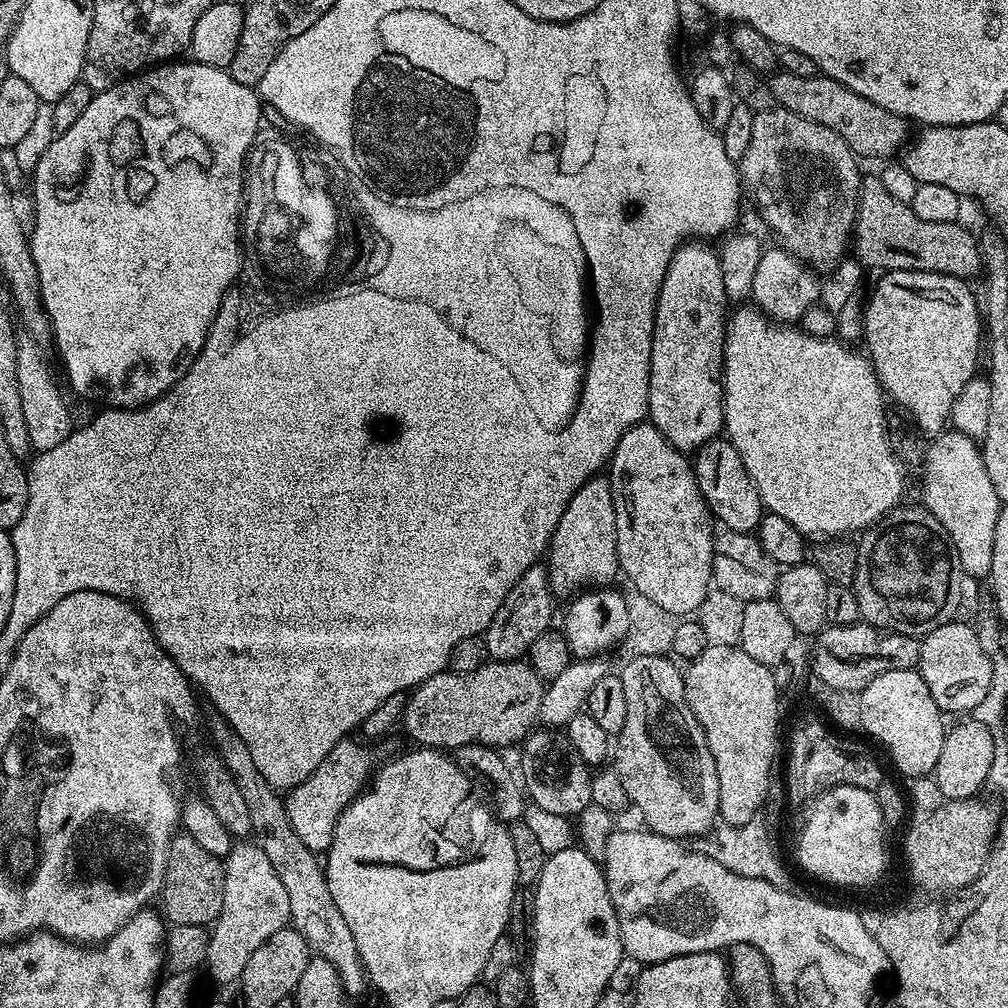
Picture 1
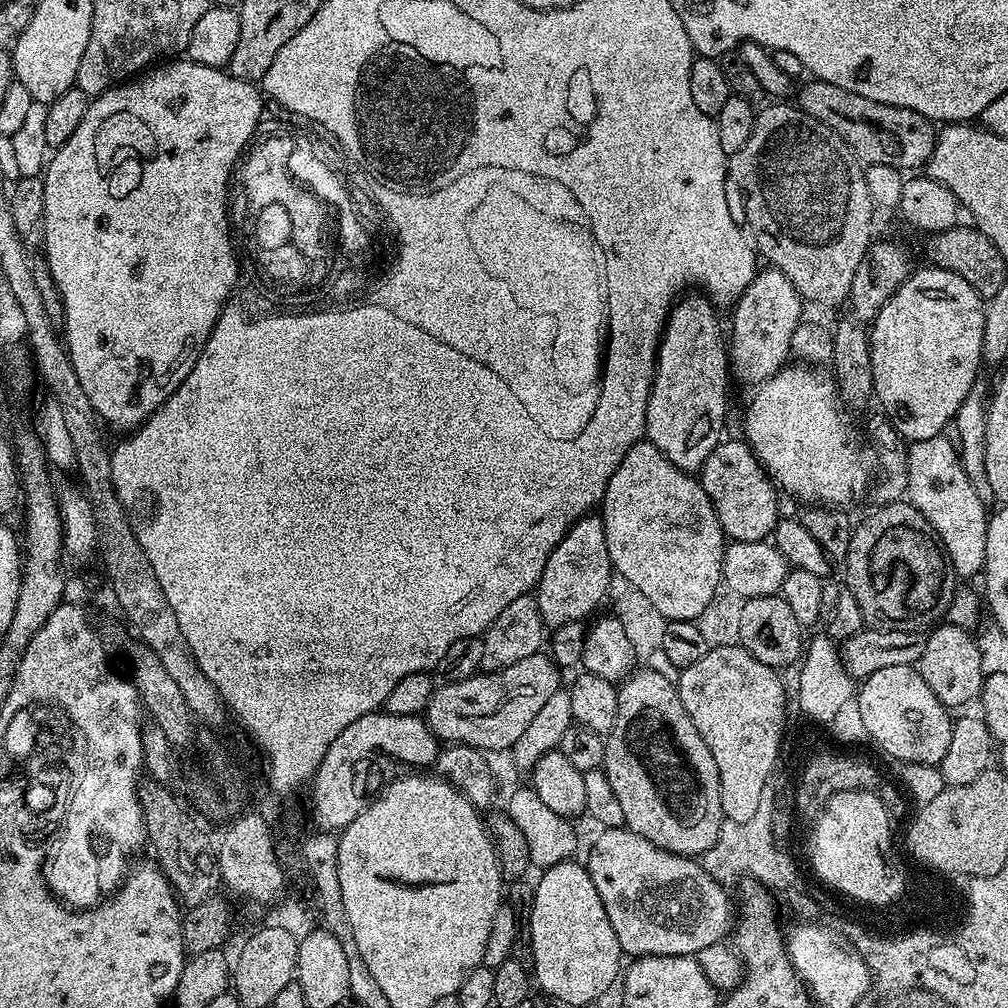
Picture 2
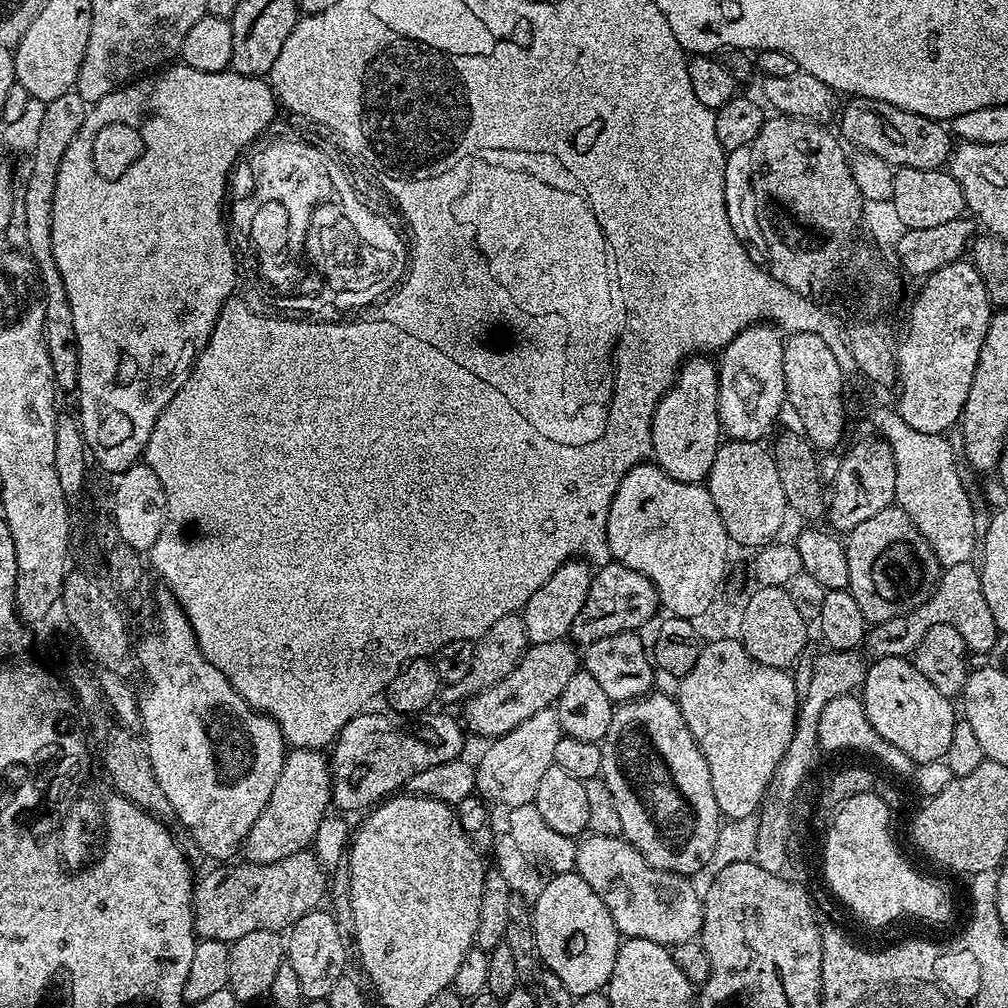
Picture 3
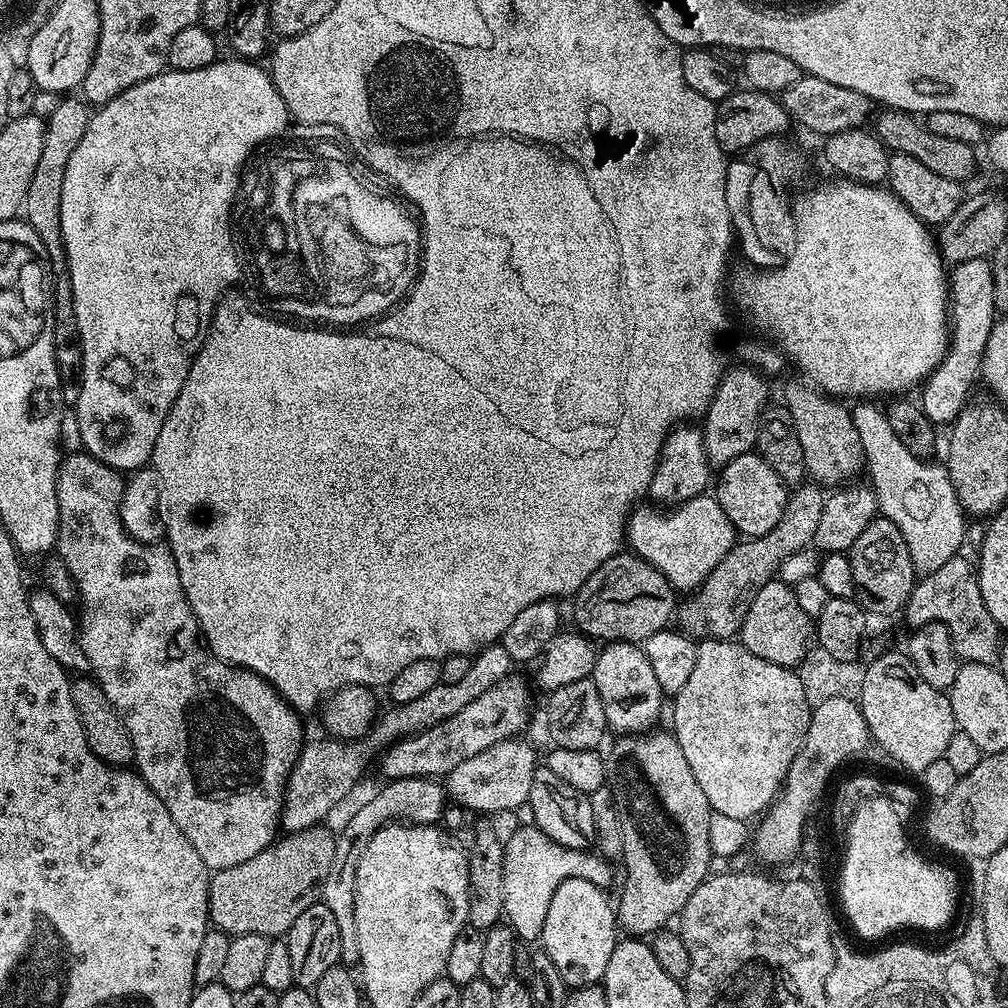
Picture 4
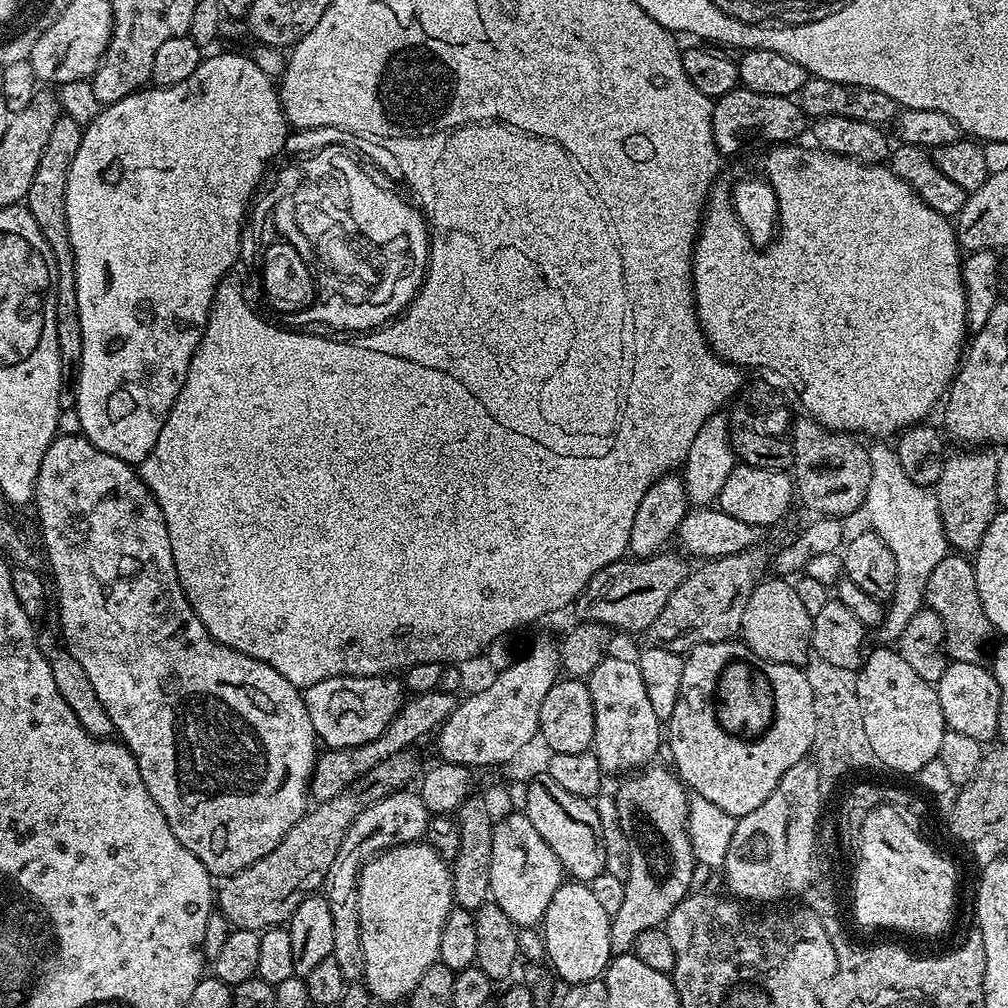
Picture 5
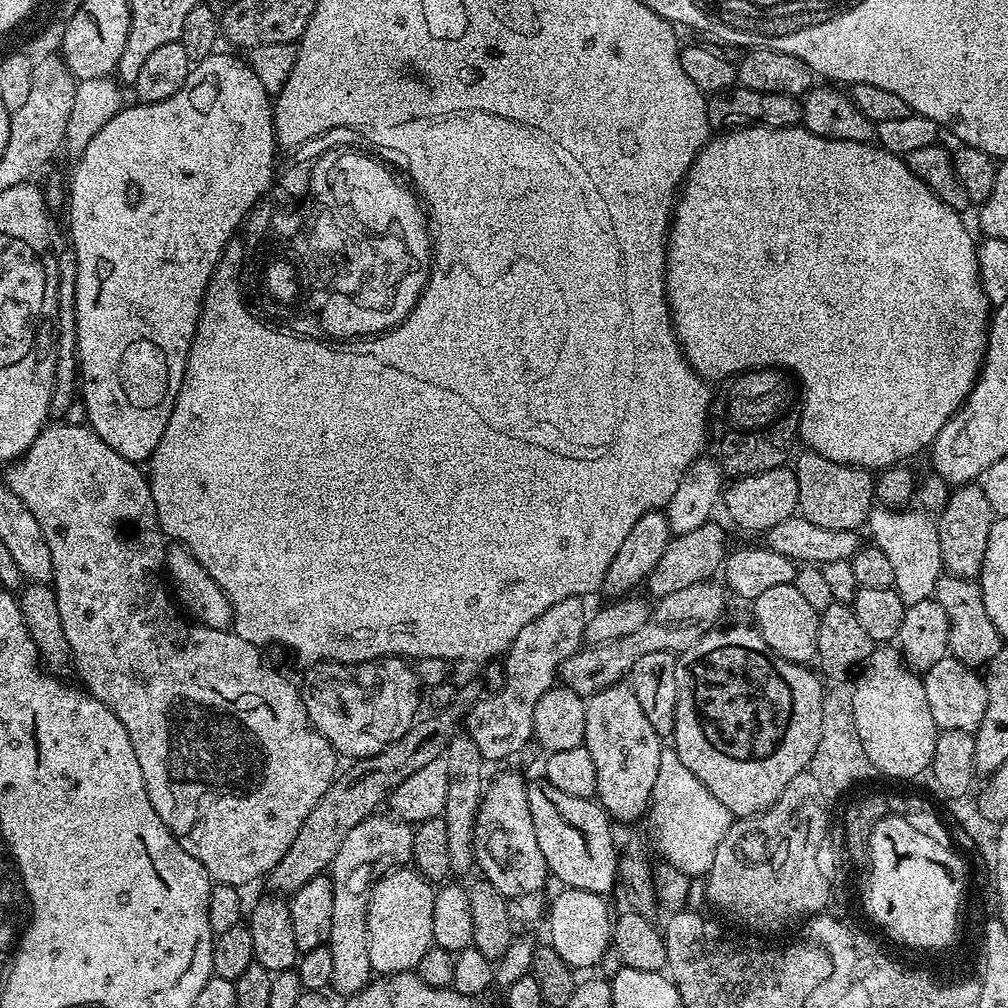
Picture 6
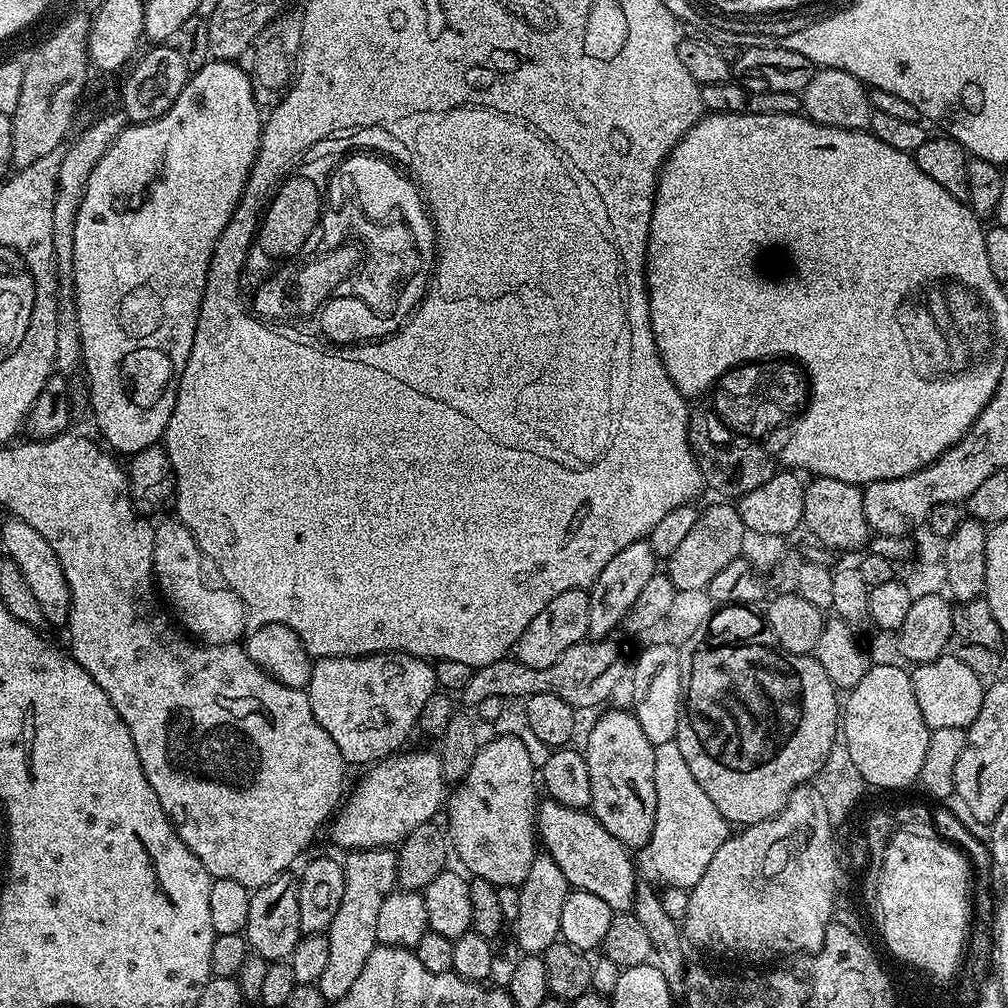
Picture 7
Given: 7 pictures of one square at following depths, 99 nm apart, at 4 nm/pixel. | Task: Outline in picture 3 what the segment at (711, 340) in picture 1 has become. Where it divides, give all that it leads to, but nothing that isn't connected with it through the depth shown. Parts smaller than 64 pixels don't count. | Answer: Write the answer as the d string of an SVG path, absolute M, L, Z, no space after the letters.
M707 355L689 356L680 365L676 381L657 402L652 415L651 455L654 463L678 482L704 484L710 474L710 466L714 466L714 454L721 446L717 367L717 361Z

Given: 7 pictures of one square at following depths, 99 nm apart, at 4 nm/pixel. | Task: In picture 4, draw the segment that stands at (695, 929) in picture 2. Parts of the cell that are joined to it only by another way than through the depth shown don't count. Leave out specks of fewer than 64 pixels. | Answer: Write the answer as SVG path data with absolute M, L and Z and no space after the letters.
M538 827L518 829L512 837L504 840L502 902L508 927L521 941L539 941L544 915L554 890L558 890L558 886L569 878L582 878L594 886L607 889L612 880L612 868L608 864L611 863L595 851L556 844Z

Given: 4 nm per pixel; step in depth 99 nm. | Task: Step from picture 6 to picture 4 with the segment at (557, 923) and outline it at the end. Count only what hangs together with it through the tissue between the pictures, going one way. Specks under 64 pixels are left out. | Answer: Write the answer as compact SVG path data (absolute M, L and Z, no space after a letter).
M582 878L564 880L550 898L540 929L542 949L560 971L569 989L587 988L601 983L606 974L606 962L614 954L618 942L618 921L613 905L608 905L605 889Z

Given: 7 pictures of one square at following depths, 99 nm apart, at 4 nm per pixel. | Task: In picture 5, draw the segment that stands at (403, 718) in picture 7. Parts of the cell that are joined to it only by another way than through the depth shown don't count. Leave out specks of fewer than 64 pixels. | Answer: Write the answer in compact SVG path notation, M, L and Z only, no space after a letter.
M331 676L303 691L310 722L321 743L344 749L365 745L385 732L404 701L401 681L392 676Z

